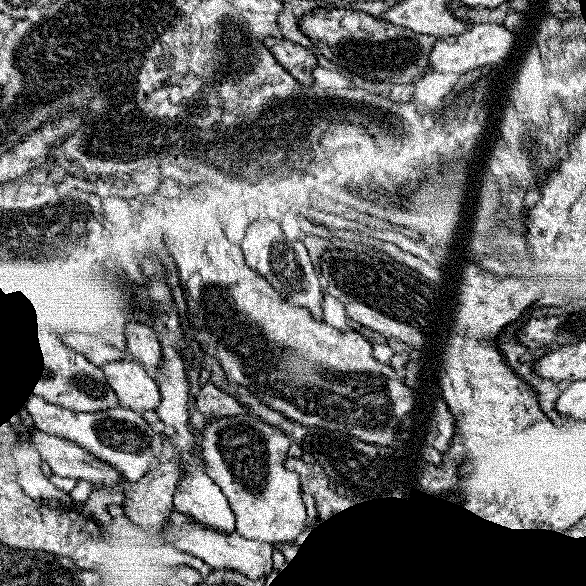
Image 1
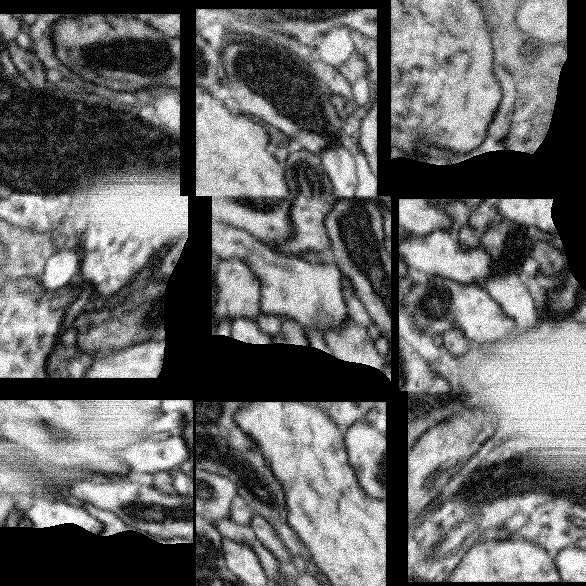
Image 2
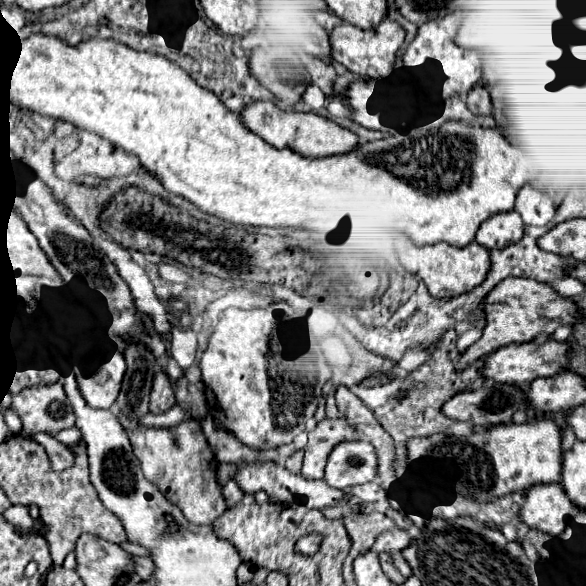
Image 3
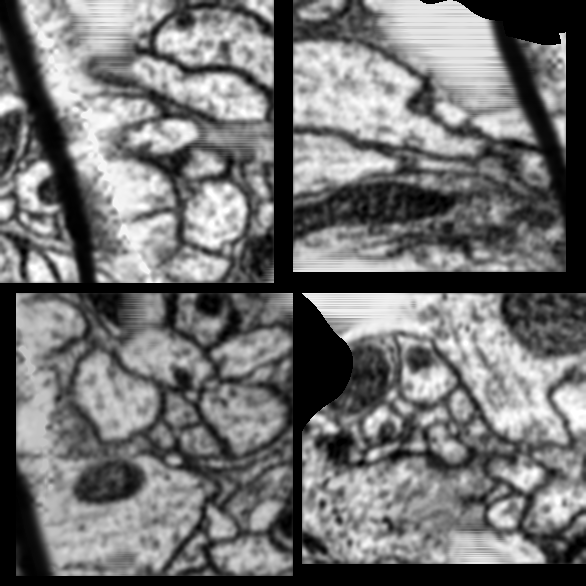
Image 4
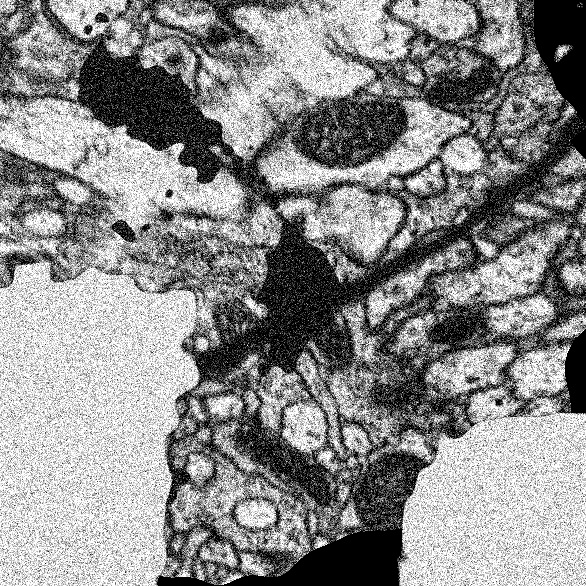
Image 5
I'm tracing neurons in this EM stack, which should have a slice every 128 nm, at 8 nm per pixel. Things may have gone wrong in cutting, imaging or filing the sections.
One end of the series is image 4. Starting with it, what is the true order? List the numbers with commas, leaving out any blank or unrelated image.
4, 3, 5, 1, 2

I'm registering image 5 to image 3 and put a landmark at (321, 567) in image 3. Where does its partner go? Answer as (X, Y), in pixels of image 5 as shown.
(277, 542)

